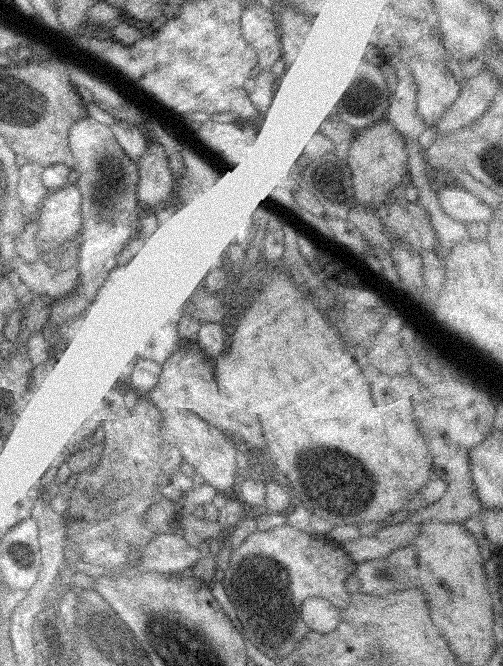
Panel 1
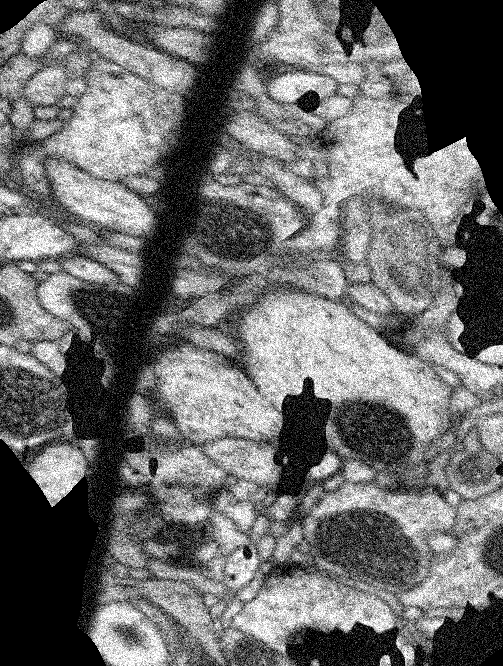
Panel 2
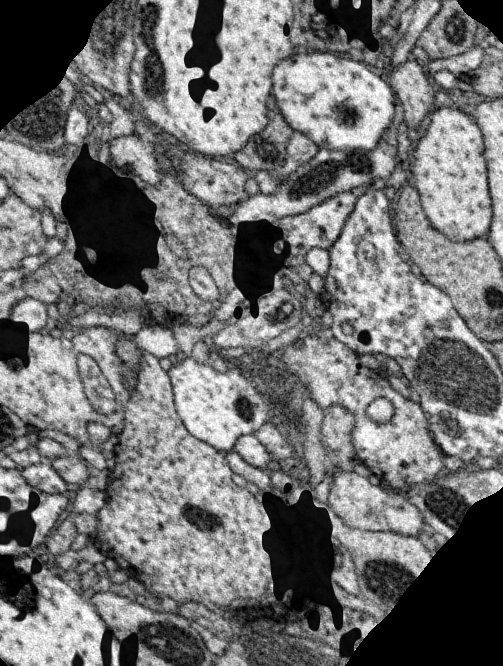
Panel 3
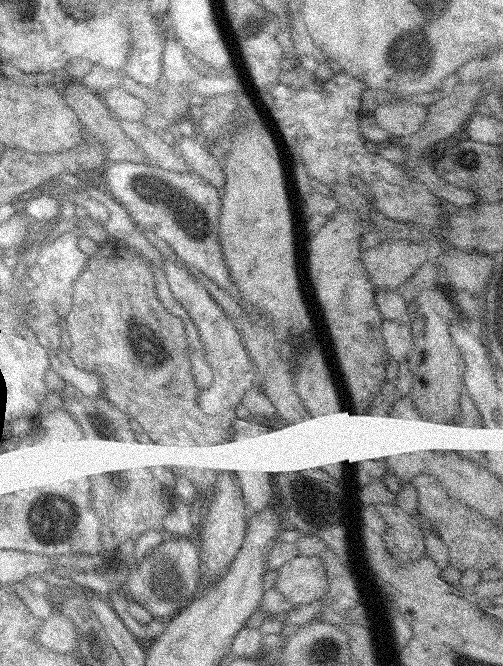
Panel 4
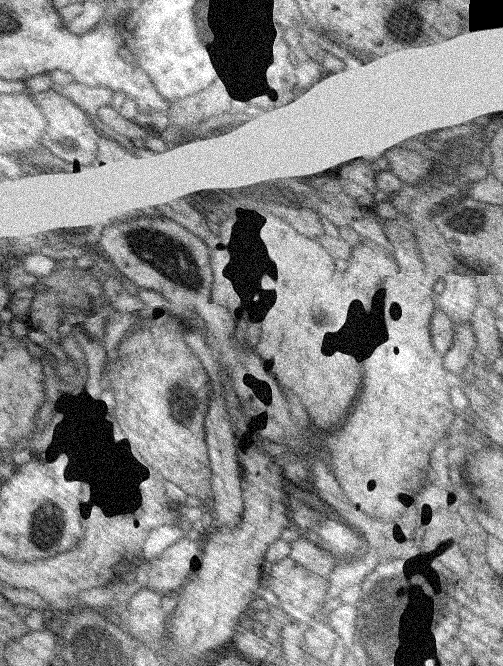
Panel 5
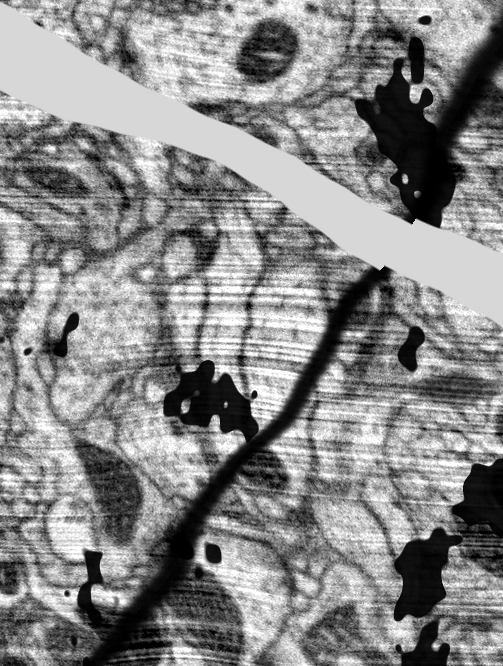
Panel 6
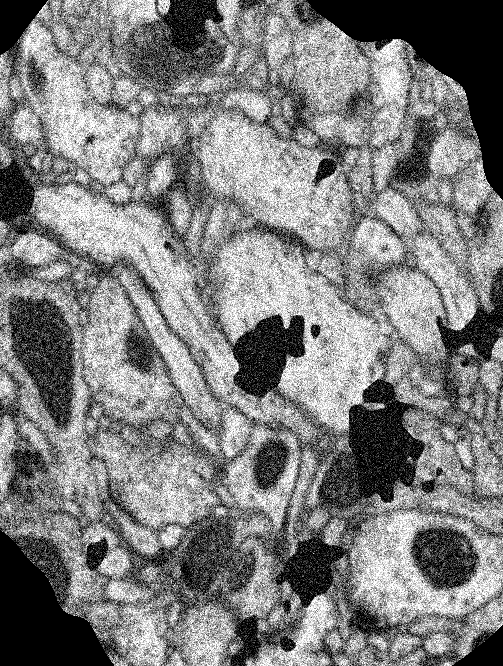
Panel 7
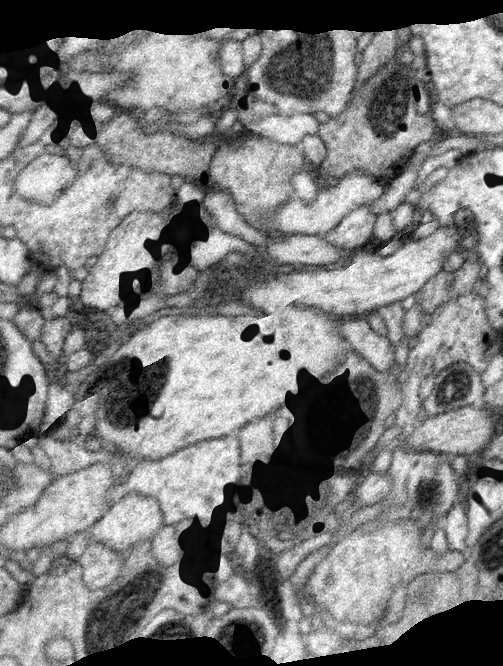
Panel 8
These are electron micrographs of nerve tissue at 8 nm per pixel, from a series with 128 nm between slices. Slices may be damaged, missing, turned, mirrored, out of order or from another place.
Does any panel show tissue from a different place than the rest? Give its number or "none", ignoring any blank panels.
3

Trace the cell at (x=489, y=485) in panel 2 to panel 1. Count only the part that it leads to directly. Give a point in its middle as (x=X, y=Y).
(x=378, y=578)

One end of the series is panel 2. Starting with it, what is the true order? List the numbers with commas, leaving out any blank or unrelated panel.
2, 1, 8, 6, 7, 5, 4

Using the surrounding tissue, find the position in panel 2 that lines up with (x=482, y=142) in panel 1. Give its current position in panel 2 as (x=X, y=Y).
(x=287, y=28)

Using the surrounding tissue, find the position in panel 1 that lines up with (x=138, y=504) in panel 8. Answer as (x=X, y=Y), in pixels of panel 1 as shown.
(x=464, y=474)

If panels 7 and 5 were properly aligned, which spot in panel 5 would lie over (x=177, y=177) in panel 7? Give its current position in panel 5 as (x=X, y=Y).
(x=328, y=516)

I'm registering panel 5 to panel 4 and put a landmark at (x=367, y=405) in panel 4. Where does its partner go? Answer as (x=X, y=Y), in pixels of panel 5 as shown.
(x=430, y=434)

